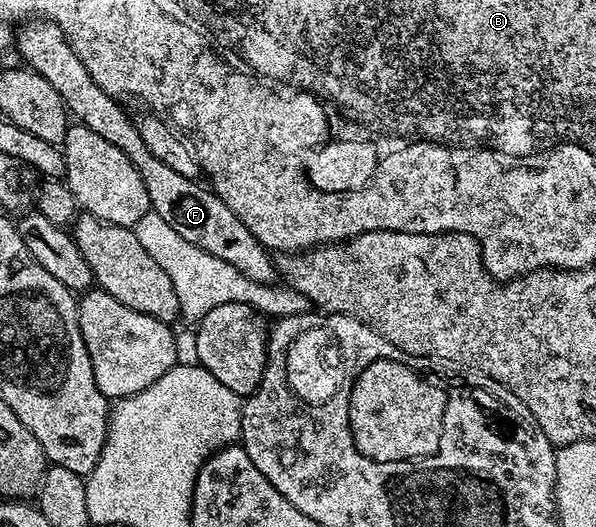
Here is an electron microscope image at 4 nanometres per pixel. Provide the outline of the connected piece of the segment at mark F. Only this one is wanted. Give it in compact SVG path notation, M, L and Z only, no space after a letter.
M36 20L33 26L24 24L19 27L20 30L16 34L16 50L24 57L23 65L27 69L33 70L36 74L41 74L46 80L50 80L50 84L54 84L54 92L58 92L58 96L64 102L64 108L69 115L79 125L90 128L90 132L98 132L98 136L102 136L102 140L110 140L110 144L114 144L114 148L118 148L128 157L130 162L134 164L134 168L138 168L138 174L142 176L142 184L146 184L146 196L150 210L162 216L175 232L178 232L182 239L189 244L194 244L195 248L200 248L210 256L216 256L220 260L232 264L243 276L248 276L250 280L260 283L275 283L278 278L278 266L272 258L269 251L263 244L255 238L250 232L250 228L246 228L246 224L242 224L234 212L230 212L230 208L217 194L213 194L207 185L199 186L201 183L195 178L187 178L186 176L178 176L178 172L174 172L174 168L170 168L167 164L162 164L162 160L158 160L158 156L154 156L154 152L150 152L150 148L146 148L146 140L142 140L142 136L138 132L134 118L131 118L126 111L120 107L121 103L113 98L111 94L107 94L102 88L98 88L98 84L94 84L94 76L90 76L90 72L86 72L86 64L82 64L82 60L78 60L78 56L74 52L71 42L62 32L62 28L58 28L56 22L47 20Z

